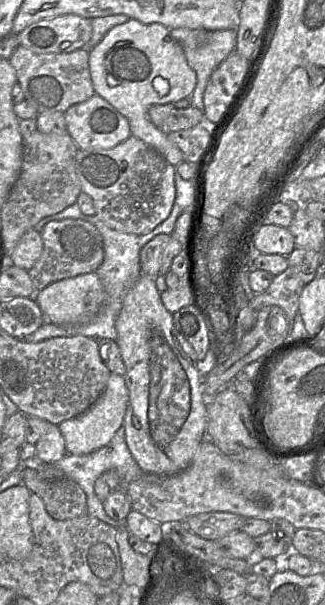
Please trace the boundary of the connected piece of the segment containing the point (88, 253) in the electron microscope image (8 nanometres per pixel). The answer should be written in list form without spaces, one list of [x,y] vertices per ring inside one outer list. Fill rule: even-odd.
[[[81,219],[51,221],[41,232],[43,252],[28,271],[36,291],[49,284],[77,275],[95,272],[104,260],[104,242],[99,230]]]

